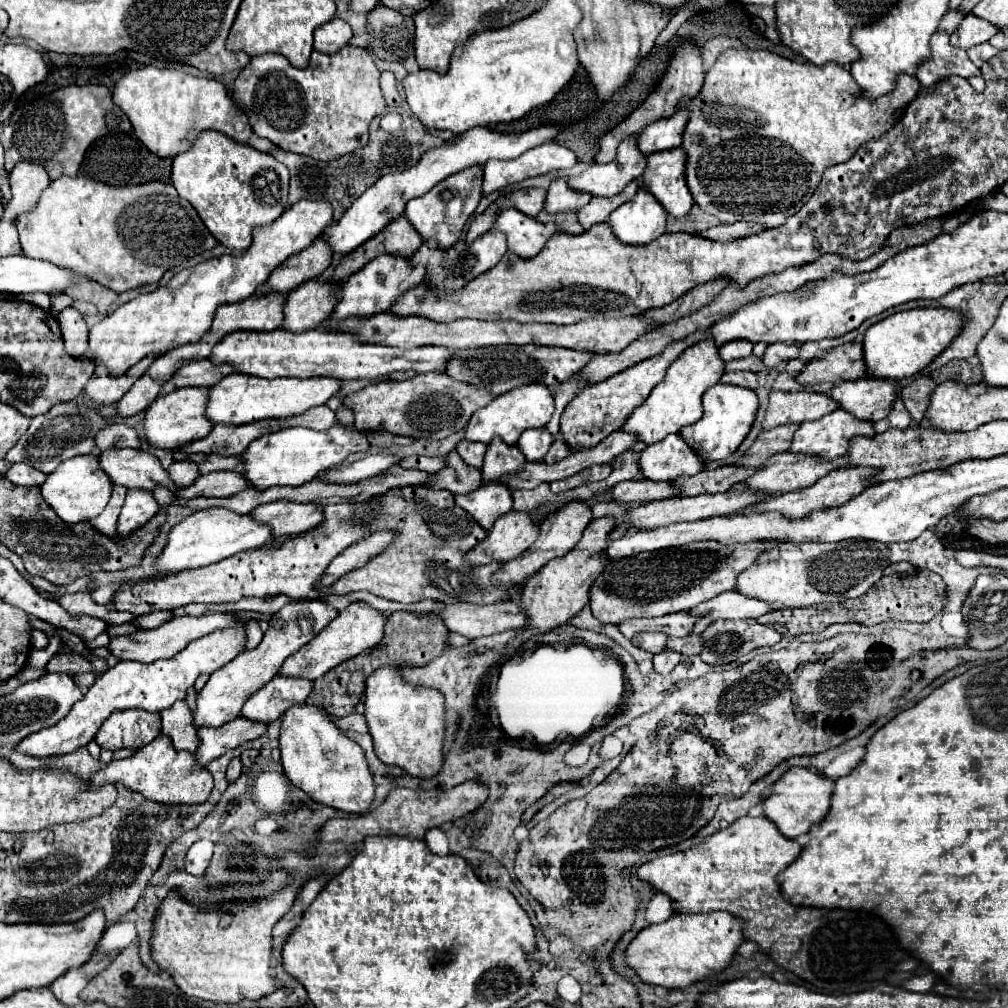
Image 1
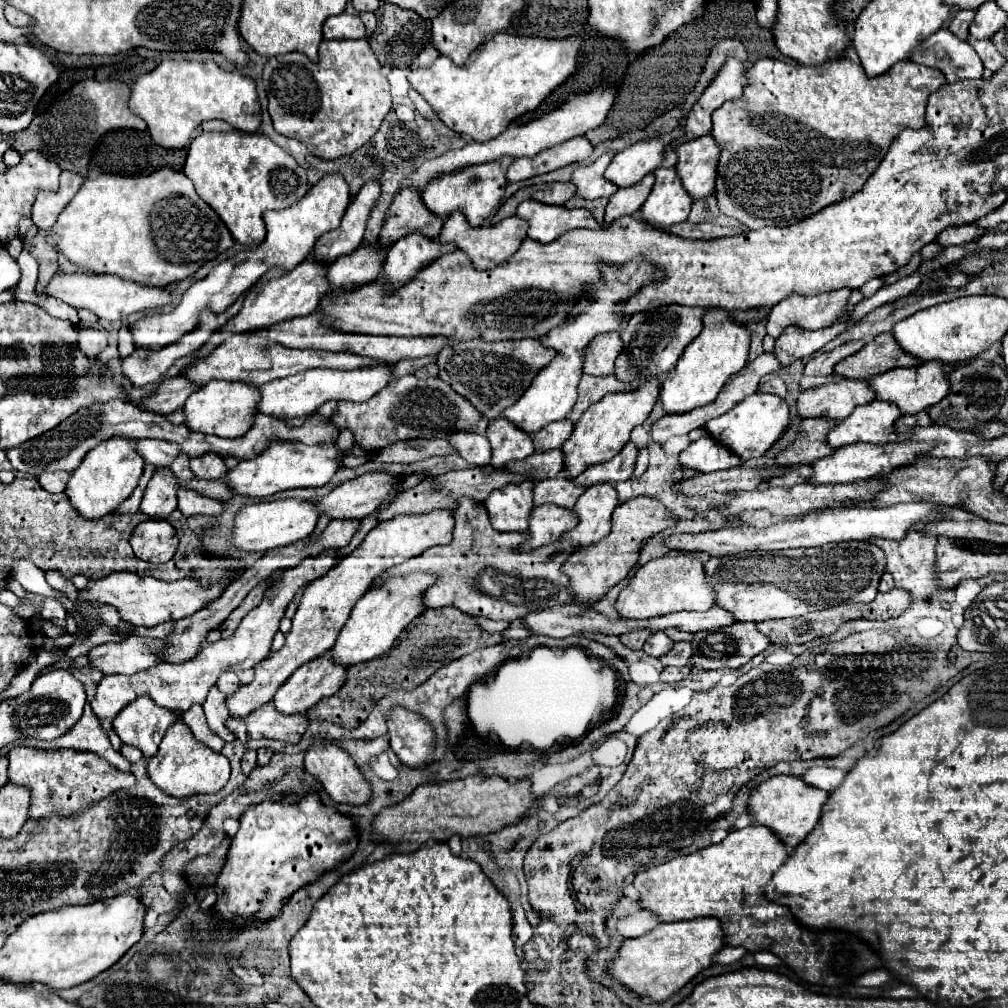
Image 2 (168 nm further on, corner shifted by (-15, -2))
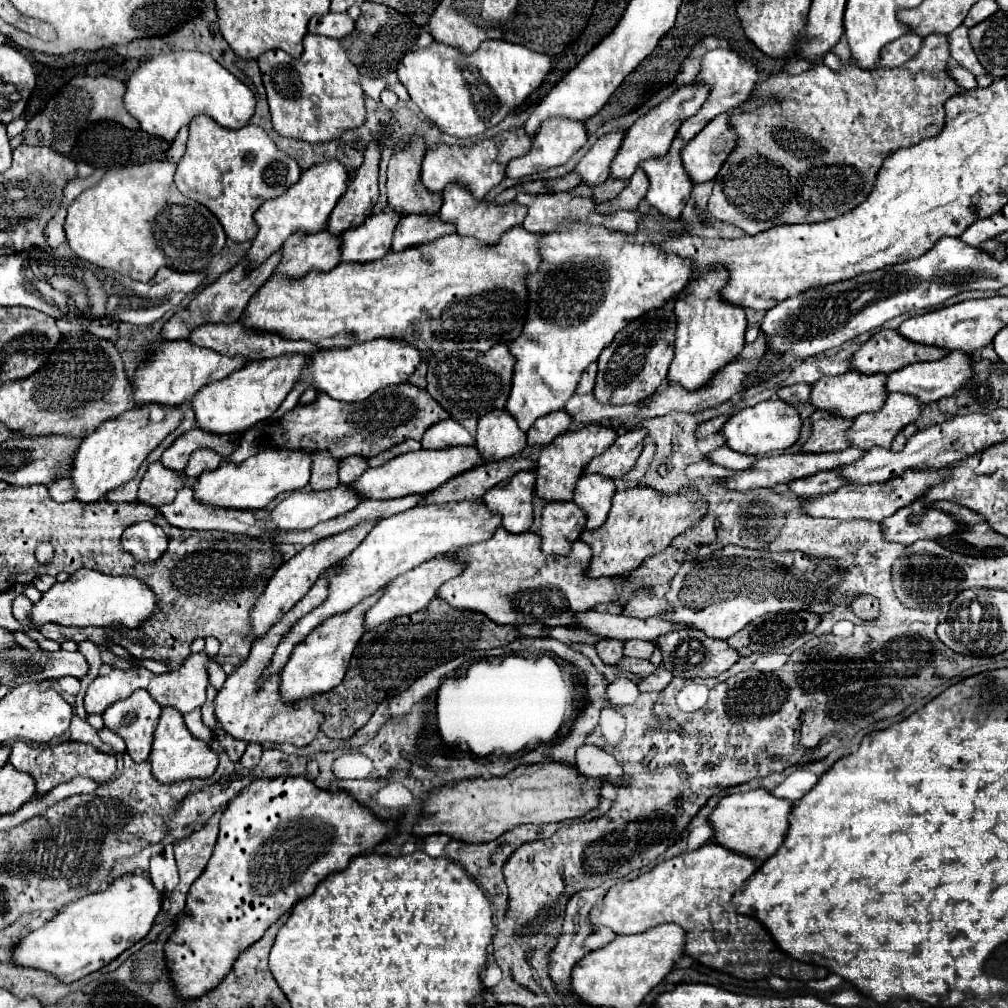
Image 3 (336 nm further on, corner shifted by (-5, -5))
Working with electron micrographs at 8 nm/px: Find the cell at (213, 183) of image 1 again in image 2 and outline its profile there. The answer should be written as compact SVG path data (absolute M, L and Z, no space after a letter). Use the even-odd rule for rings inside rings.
M202 133L196 139L192 139L188 157L184 163L184 175L194 183L196 193L224 219L226 227L230 229L234 241L242 245L260 245L266 235L264 235L264 221L262 215L264 211L282 211L286 207L292 207L298 203L306 191L306 171L288 155L282 147L272 143L266 135L238 135L238 133Z

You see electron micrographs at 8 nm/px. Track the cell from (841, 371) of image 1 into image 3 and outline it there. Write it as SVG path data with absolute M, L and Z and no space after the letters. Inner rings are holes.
M882 328L854 354L852 368L866 374L876 374L876 372L890 374L908 364L940 360L946 354L948 350L944 348L914 344L912 340L904 338L900 332Z

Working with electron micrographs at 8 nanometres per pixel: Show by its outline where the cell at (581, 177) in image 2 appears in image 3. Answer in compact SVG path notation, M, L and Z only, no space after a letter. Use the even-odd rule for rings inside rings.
M616 130L596 140L596 144L586 152L586 156L576 166L576 172L582 176L582 182L594 186L602 184L610 176L610 164L618 154L624 136L626 136L624 130Z

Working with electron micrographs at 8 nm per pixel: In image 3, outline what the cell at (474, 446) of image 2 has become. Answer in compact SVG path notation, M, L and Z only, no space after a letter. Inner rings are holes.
M452 418L440 420L434 426L426 430L426 434L420 440L422 448L430 450L442 450L448 446L470 446L474 444L474 438Z

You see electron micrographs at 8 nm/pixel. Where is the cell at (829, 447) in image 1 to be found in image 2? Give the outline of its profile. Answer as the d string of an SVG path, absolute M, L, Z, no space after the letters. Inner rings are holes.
M868 403L860 405L852 411L850 417L836 423L832 431L826 435L826 443L832 449L850 445L850 443L874 443L886 445L892 443L894 421L900 417L896 407L888 407L888 403Z

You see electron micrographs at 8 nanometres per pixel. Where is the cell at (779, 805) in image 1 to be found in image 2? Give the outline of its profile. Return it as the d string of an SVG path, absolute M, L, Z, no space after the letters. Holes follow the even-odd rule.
M778 775L770 777L768 781L760 783L748 801L750 813L756 819L756 823L770 827L790 849L796 849L816 827L816 823L822 817L822 811L828 803L830 793L824 789L816 789L808 783L804 783L802 777L796 775Z

